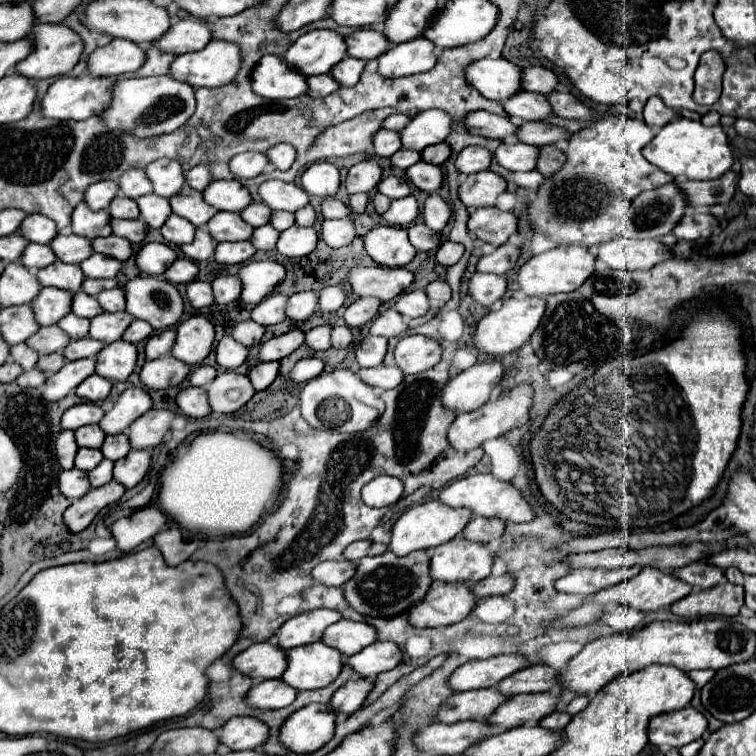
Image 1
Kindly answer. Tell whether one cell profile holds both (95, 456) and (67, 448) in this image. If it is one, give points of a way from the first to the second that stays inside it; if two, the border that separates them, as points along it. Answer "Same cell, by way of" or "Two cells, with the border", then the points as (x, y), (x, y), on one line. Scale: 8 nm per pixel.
Two cells, with the border (74, 468), (74, 460), (77, 456), (77, 451), (80, 448)

